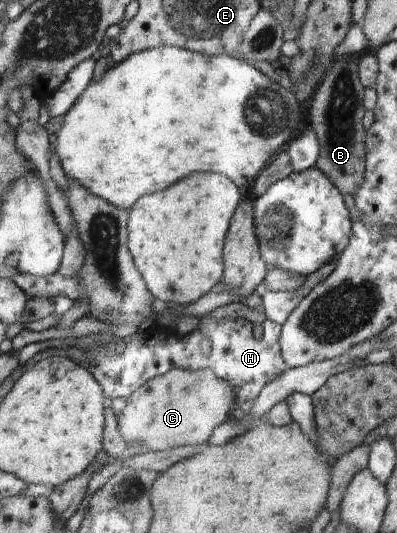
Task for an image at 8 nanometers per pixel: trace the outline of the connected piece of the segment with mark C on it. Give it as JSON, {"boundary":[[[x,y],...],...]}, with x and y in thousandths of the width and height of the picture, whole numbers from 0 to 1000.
{"boundary":[[[441,689],[365,719],[317,754],[292,779],[300,814],[317,833],[345,826],[365,833],[368,846],[390,846],[516,833],[534,811],[577,788],[592,758],[592,735],[584,722],[531,694],[474,696]]]}

